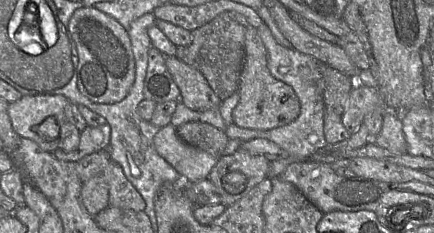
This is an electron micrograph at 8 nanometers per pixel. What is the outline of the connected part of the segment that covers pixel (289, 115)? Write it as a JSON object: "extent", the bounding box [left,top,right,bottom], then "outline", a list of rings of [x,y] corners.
{"extent":[232,25,300,130],"outline":[[[247,25],[245,33],[245,60],[239,81],[239,102],[232,112],[233,123],[241,128],[271,130],[282,127],[297,118],[300,103],[294,90],[275,79],[267,67],[267,51],[257,29]]]}

